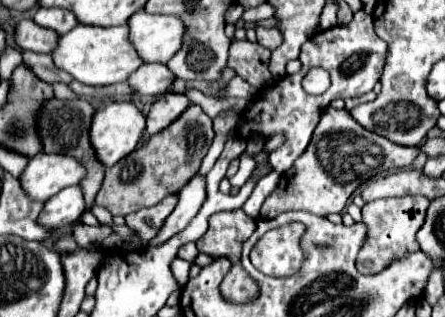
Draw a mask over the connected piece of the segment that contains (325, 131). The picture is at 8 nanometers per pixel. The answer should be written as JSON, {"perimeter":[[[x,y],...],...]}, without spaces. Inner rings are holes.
{"perimeter":[[[326,108],[326,112],[322,114],[312,134],[312,140],[306,152],[294,162],[292,174],[288,174],[288,178],[284,174],[276,190],[264,200],[260,216],[266,220],[272,220],[278,214],[290,212],[290,210],[304,210],[304,212],[322,214],[322,216],[330,212],[342,212],[352,192],[364,180],[384,170],[406,168],[414,162],[416,156],[418,156],[418,148],[400,146],[400,144],[386,140],[384,136],[368,132],[346,110]],[[352,144],[356,144],[356,150],[350,150]],[[284,180],[288,180],[286,186],[284,186]]]}

